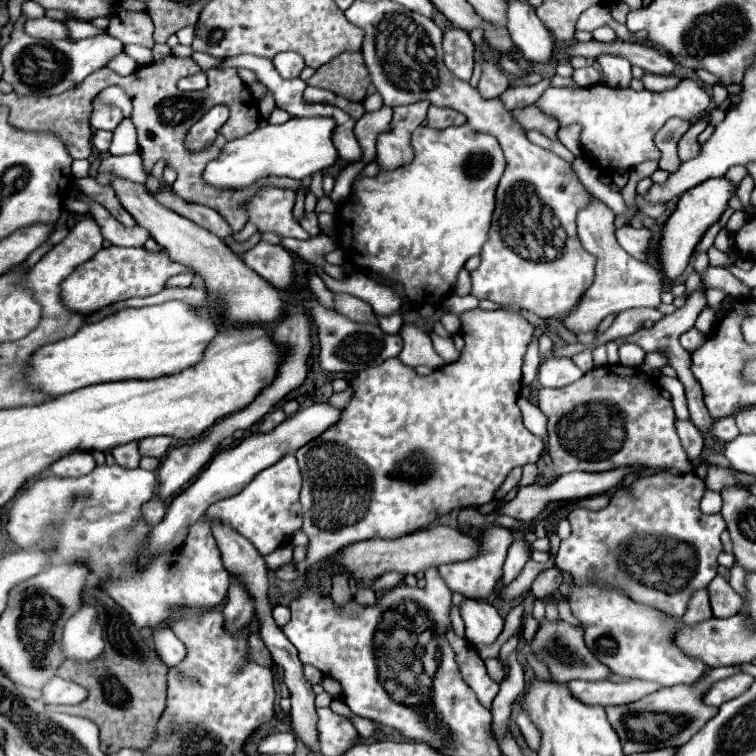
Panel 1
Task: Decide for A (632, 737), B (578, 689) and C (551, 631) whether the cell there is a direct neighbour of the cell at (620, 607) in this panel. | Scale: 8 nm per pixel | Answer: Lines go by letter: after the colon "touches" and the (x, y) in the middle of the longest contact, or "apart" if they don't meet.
A: touches (680, 683)
B: touches (641, 679)
C: touches (593, 653)

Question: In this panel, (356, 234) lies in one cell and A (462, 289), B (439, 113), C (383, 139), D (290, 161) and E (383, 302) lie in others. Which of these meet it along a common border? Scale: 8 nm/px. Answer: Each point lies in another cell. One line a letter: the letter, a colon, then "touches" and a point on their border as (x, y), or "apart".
A: touches (456, 280)
B: touches (445, 127)
C: touches (412, 151)
D: apart
E: touches (385, 284)

